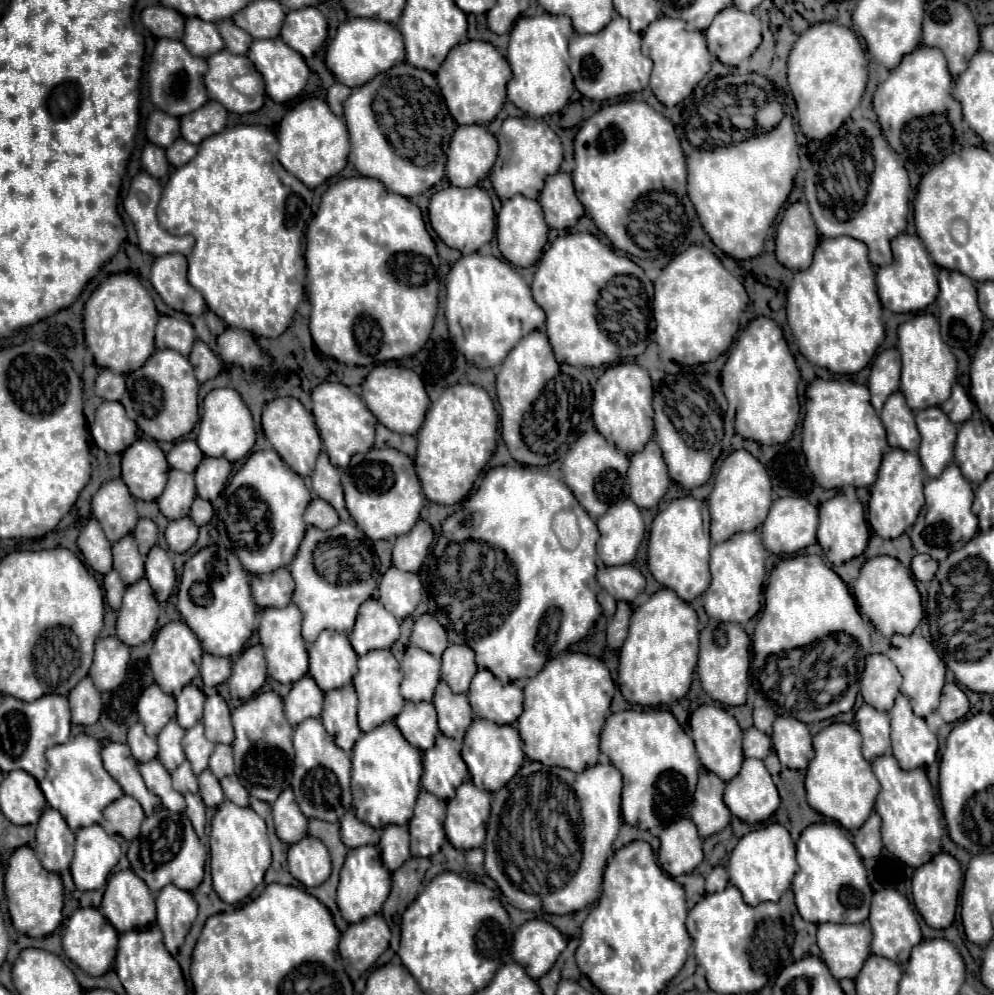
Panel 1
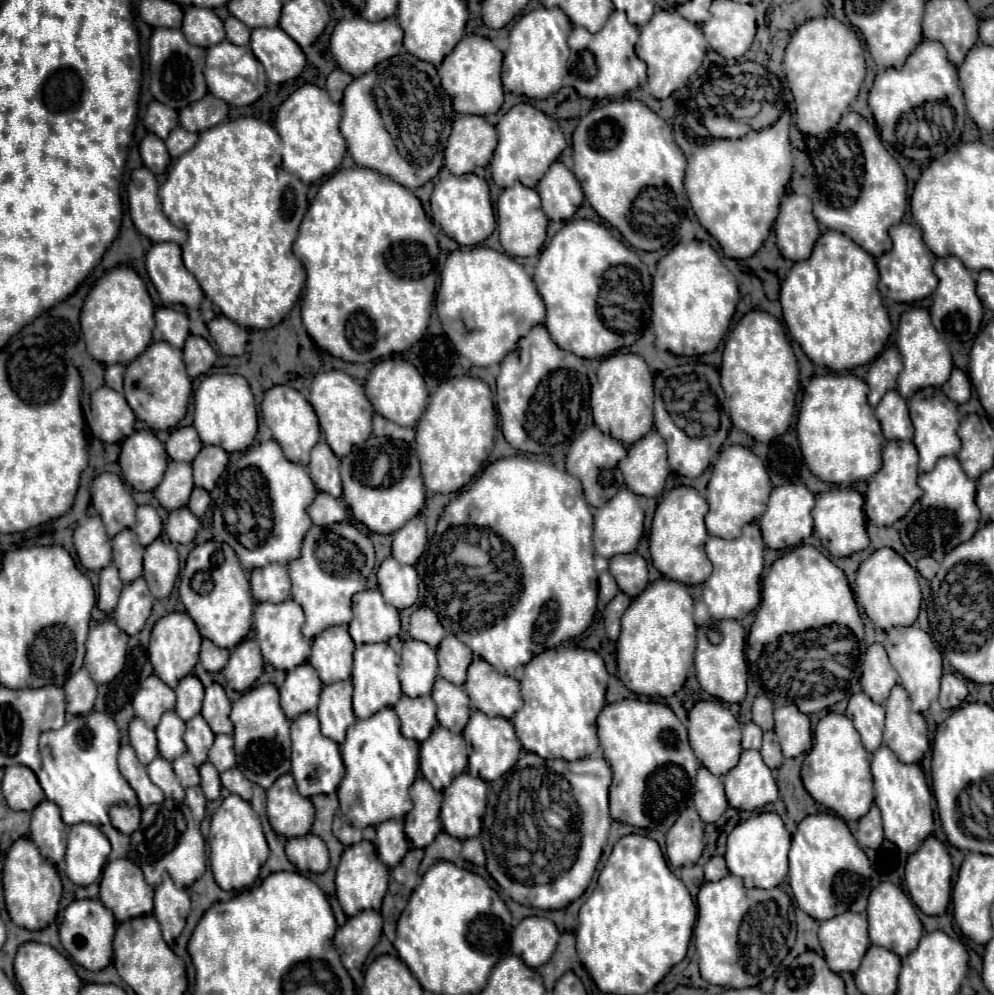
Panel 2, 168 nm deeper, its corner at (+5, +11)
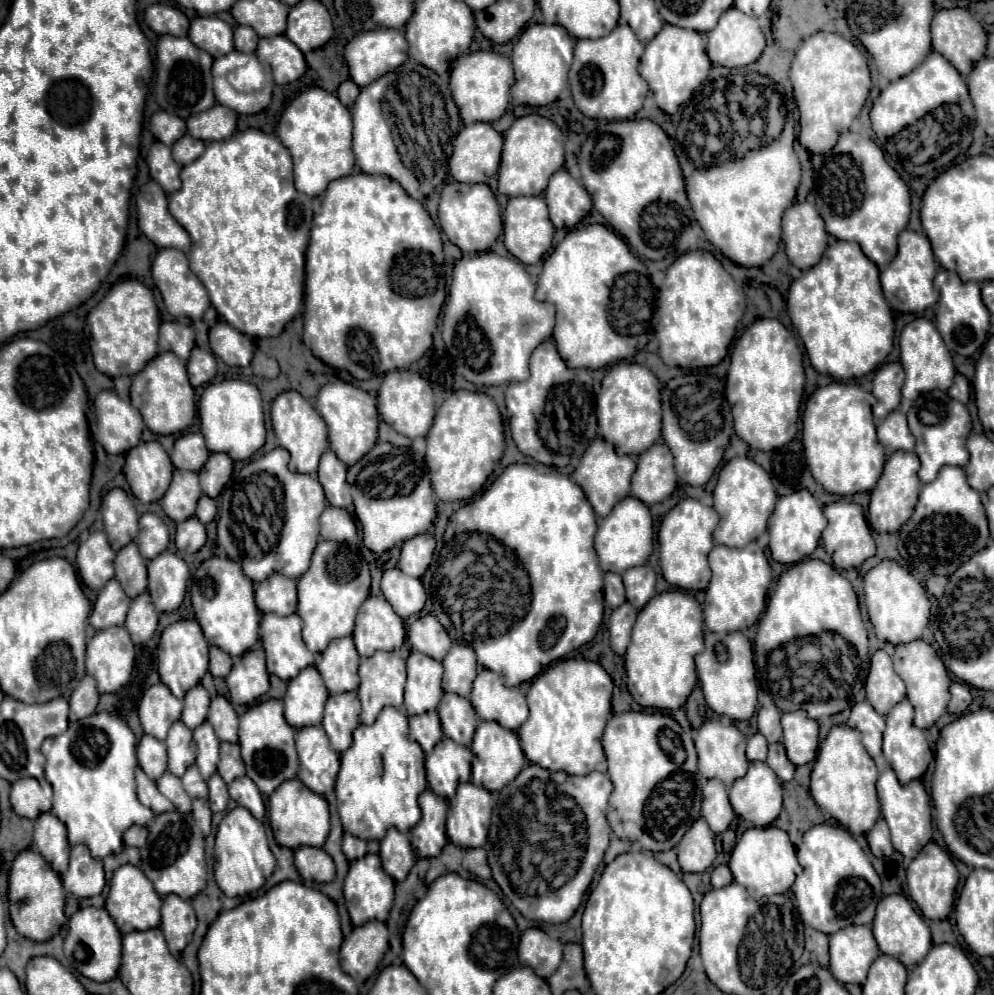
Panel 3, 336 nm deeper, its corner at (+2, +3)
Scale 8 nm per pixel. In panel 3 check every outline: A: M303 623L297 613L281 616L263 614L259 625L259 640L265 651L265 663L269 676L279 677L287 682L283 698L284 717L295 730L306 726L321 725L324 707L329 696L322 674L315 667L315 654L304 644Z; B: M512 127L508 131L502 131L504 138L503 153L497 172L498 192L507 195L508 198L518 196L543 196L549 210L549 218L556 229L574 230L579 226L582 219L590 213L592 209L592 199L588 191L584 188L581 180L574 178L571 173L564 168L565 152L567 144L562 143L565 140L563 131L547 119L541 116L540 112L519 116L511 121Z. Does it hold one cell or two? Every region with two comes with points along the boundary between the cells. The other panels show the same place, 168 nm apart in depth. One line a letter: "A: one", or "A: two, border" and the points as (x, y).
A: two, border (313, 665), (306, 666), (287, 682)
B: two, border (563, 168), (558, 169), (548, 179), (542, 193), (543, 195)

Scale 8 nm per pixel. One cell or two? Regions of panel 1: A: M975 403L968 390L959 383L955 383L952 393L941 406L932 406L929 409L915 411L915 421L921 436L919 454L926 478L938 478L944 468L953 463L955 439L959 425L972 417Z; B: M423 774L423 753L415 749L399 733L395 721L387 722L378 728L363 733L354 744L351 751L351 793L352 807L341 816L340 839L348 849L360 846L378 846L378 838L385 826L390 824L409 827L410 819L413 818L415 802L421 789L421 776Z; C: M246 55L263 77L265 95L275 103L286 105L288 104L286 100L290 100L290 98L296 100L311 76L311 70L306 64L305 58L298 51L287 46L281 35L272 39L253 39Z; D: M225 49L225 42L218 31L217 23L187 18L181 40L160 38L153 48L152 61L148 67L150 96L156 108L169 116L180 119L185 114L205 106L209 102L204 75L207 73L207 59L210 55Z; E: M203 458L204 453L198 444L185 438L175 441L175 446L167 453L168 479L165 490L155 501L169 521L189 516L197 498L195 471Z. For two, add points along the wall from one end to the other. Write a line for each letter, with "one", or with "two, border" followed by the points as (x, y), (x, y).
A: two, border (939, 406), (948, 416), (958, 425)
B: two, border (352, 806), (353, 813), (361, 821), (382, 829)
C: one
D: two, border (181, 40), (183, 45), (192, 54), (206, 59)
E: two, border (169, 469), (175, 468), (194, 473)

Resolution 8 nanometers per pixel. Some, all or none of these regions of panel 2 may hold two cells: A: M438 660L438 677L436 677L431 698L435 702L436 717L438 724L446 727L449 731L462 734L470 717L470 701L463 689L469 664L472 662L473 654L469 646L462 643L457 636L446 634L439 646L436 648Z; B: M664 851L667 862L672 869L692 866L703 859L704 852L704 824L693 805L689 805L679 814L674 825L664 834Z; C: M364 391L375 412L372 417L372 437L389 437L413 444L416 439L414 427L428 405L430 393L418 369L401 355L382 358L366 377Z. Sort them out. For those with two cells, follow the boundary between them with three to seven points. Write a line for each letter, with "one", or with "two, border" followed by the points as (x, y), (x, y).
A: two, border (438, 676), (450, 681), (461, 686)
B: one
C: two, border (375, 413), (402, 426), (411, 426), (413, 428)

